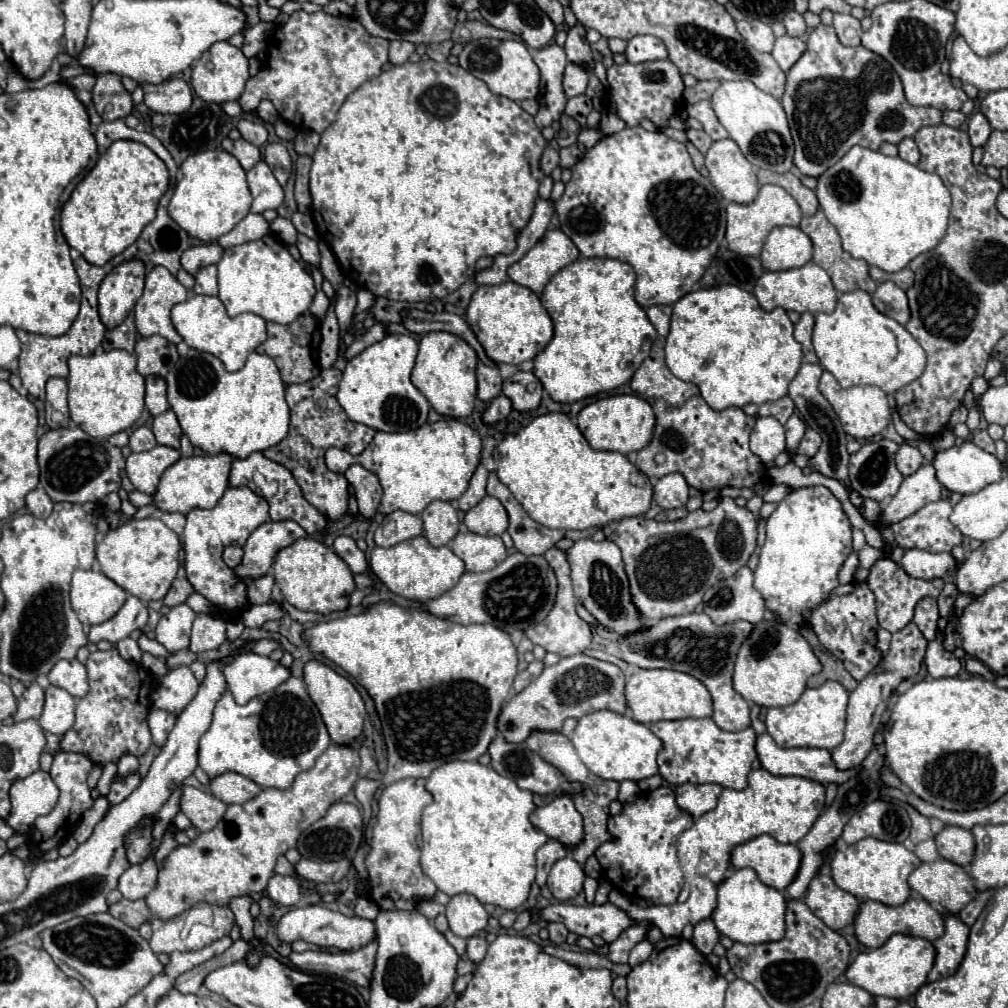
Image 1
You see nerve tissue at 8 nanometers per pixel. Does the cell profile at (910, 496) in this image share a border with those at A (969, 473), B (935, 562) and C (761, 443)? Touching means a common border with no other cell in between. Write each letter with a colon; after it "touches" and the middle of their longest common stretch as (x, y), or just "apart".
A: touches (936, 475)
B: apart
C: apart

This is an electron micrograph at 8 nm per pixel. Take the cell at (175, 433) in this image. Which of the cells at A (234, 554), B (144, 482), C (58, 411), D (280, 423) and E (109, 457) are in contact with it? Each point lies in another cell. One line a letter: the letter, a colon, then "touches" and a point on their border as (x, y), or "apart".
A: apart
B: touches (168, 446)
C: apart
D: touches (177, 420)
E: apart

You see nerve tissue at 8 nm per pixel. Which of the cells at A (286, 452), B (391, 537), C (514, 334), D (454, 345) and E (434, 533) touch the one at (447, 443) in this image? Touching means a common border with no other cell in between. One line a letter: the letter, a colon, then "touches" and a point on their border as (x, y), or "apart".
A: touches (346, 451)
B: touches (402, 510)
C: apart
D: touches (456, 418)
E: touches (436, 500)

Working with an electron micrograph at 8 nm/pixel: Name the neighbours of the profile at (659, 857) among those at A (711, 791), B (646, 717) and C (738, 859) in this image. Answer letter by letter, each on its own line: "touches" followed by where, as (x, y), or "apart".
A: touches (679, 806)
B: apart
C: apart

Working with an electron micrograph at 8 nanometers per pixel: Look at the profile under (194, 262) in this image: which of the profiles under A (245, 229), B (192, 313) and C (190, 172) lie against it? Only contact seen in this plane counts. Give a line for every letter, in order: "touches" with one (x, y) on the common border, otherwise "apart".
A: touches (220, 246)
B: apart
C: touches (207, 243)

